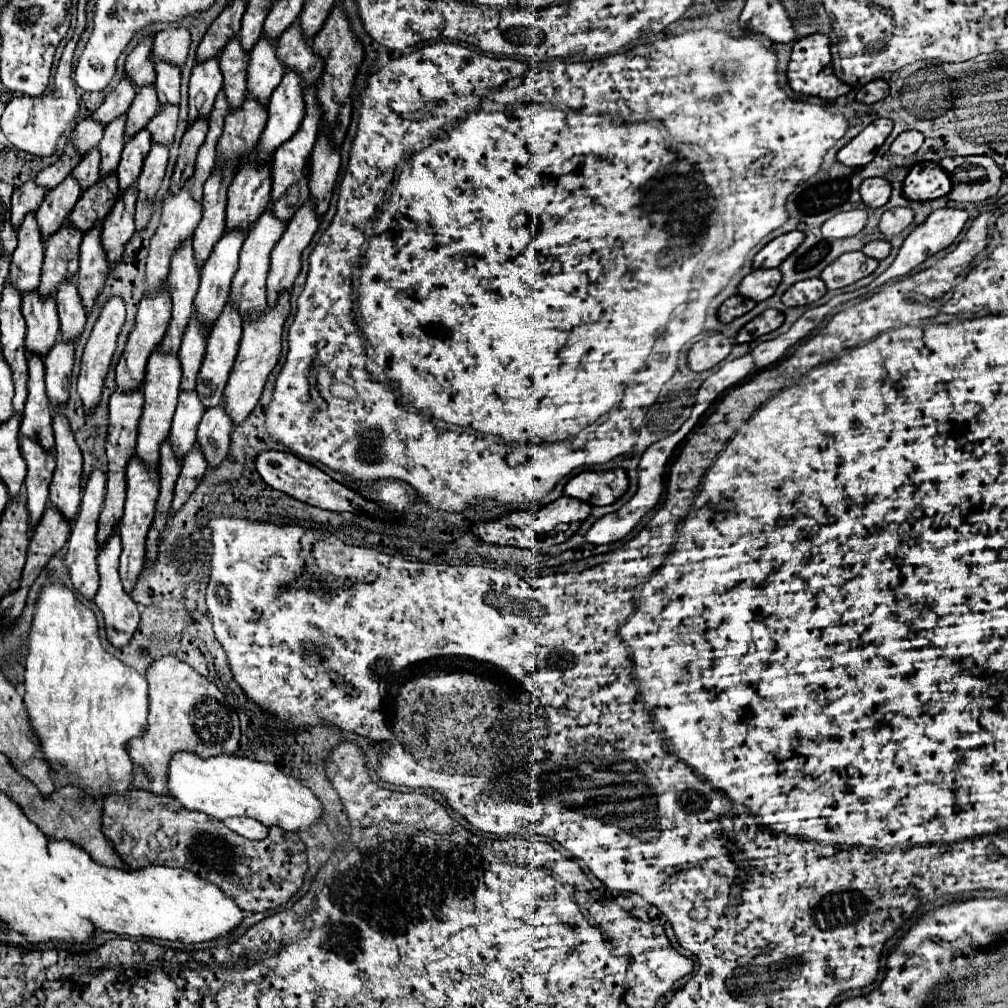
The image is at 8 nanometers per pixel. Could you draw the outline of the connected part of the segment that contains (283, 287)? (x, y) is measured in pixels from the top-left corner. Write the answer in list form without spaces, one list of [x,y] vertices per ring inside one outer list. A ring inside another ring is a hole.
[[[307,201],[289,221],[285,235],[271,251],[271,269],[267,275],[267,307],[277,305],[277,297],[283,291],[291,291],[295,277],[301,271],[301,253],[311,243],[319,219],[313,211],[313,203]]]

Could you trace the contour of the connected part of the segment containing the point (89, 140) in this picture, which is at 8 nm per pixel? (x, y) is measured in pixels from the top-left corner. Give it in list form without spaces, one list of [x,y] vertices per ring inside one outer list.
[[[91,117],[83,119],[81,123],[77,123],[77,127],[71,133],[73,147],[77,149],[77,153],[81,157],[85,157],[91,149],[95,149],[99,145],[101,137],[103,137],[103,127],[97,125],[97,121],[93,121]]]

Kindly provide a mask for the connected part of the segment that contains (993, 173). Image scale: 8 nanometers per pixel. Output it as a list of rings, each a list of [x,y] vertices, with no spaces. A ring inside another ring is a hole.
[[[945,157],[941,161],[941,167],[953,181],[949,199],[957,203],[985,201],[993,197],[1001,187],[1003,171],[991,157]]]

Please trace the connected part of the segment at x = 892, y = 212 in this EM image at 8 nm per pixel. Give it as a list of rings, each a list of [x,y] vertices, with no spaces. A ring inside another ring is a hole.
[[[893,207],[893,209],[887,209],[881,215],[879,231],[889,239],[889,237],[901,233],[913,221],[913,215],[915,213],[909,207]]]

